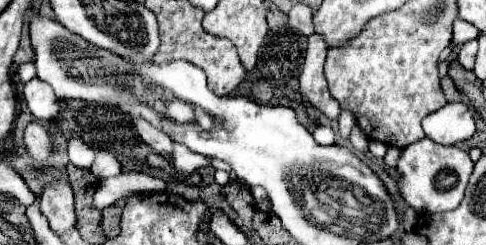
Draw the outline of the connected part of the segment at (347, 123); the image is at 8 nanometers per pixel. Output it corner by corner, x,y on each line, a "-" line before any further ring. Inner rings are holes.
342,109
340,117
338,117
338,133
340,133
342,139
346,139
346,137
350,135
350,129
352,129
354,121
356,121
354,115
352,115
348,109

